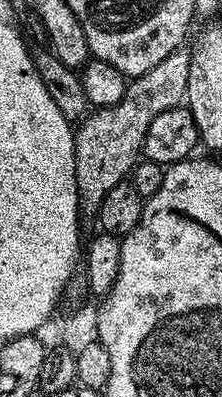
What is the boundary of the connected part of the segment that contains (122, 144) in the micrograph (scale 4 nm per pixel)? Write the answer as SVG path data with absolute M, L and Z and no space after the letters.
M187 49L176 50L170 56L166 56L166 60L162 60L162 64L154 64L154 68L150 68L150 72L131 79L125 85L124 95L118 104L97 109L79 123L78 129L75 131L74 168L80 193L80 208L85 215L99 215L100 205L106 192L110 192L110 188L125 181L136 167L136 163L141 161L146 128L150 128L150 123L162 112L181 105L185 101L184 93L186 92L186 80L190 80L191 59L192 55Z

